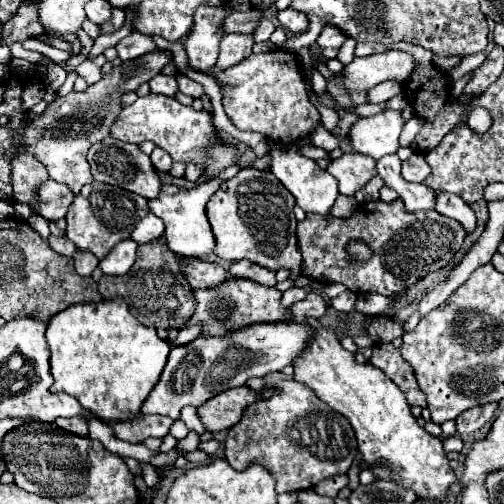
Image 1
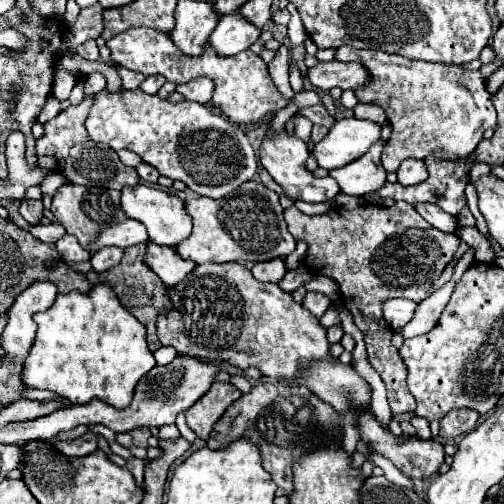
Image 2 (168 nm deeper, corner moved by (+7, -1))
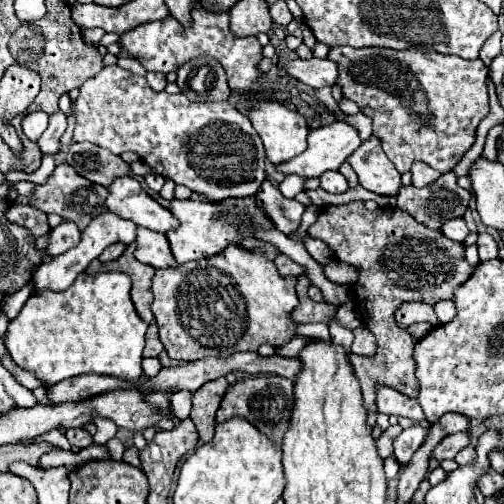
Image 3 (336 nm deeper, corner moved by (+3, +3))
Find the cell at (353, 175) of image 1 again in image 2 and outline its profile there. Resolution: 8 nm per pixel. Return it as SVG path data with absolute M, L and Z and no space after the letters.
M385 123L381 131L381 141L373 145L367 153L359 157L357 161L341 167L341 169L331 169L329 175L339 183L341 193L345 195L365 195L373 189L379 189L385 183L387 171L381 167L379 153L383 151L383 141L391 137L391 125Z

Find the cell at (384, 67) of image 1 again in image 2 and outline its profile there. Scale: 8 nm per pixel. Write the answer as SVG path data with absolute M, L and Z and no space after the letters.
M329 61L319 63L317 67L309 69L307 79L319 87L319 89L359 89L367 87L371 83L371 73L361 63L341 63L341 61Z

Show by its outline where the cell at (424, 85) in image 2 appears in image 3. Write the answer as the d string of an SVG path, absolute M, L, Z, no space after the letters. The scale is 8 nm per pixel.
M333 47L327 59L335 61L339 67L339 77L335 83L341 87L343 97L355 101L361 111L371 117L373 135L379 137L385 155L399 173L407 173L415 161L423 161L439 173L453 171L453 167L475 143L475 129L479 121L489 113L489 95L485 85L489 71L481 59L465 61L461 57L443 55L437 51L393 51L379 47Z

